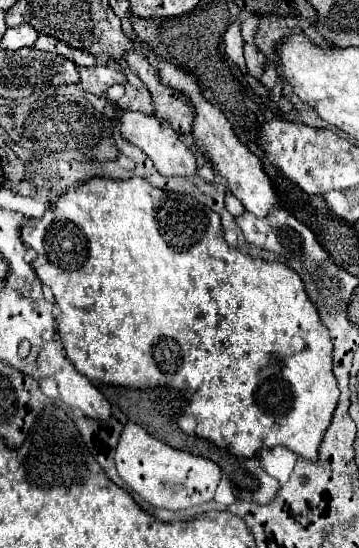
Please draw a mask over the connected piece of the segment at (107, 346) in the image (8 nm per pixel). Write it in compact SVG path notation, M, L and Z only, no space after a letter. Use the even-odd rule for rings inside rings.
M95 176L91 180L81 182L79 186L69 186L63 194L55 198L55 202L47 208L41 218L35 218L35 224L25 224L21 228L23 242L37 252L37 260L33 262L39 280L47 284L55 296L55 304L59 306L61 314L57 316L57 330L67 352L67 358L75 364L79 372L87 378L101 382L101 384L119 384L127 388L153 388L153 386L167 386L177 388L189 398L185 406L185 414L191 414L197 420L197 436L215 442L219 448L227 450L229 454L251 458L261 448L285 446L299 454L301 458L315 460L317 448L323 440L327 426L331 424L333 410L339 400L337 380L333 376L333 360L331 350L333 344L329 340L329 332L317 316L317 310L309 296L305 294L303 282L281 262L265 262L265 260L249 260L237 248L229 246L223 238L223 226L217 212L203 206L191 194L171 194L161 188L153 188L145 178L101 178Z

